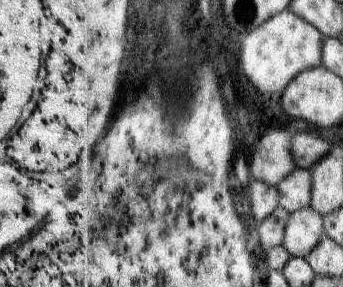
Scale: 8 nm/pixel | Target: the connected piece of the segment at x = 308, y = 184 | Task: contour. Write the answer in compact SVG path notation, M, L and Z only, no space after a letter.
M297 169L279 185L282 205L291 212L313 207L315 198L315 172L313 169Z

